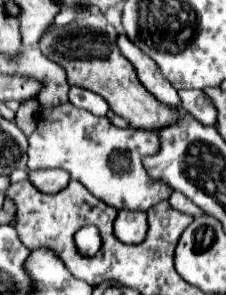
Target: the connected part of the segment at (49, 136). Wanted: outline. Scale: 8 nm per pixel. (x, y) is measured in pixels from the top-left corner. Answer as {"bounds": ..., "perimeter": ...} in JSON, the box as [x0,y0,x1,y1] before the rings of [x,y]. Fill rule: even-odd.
{"bounds":[29,104,171,210],"perimeter":[[[61,104],[57,108],[41,110],[39,124],[35,132],[29,136],[29,170],[45,170],[45,168],[63,168],[77,182],[85,184],[87,190],[103,200],[105,204],[117,210],[147,210],[161,200],[171,196],[171,188],[163,182],[151,180],[141,164],[143,156],[155,154],[159,148],[159,132],[157,130],[137,130],[137,128],[117,128],[109,122],[107,116],[95,116],[87,110],[79,110],[73,104]]]}

